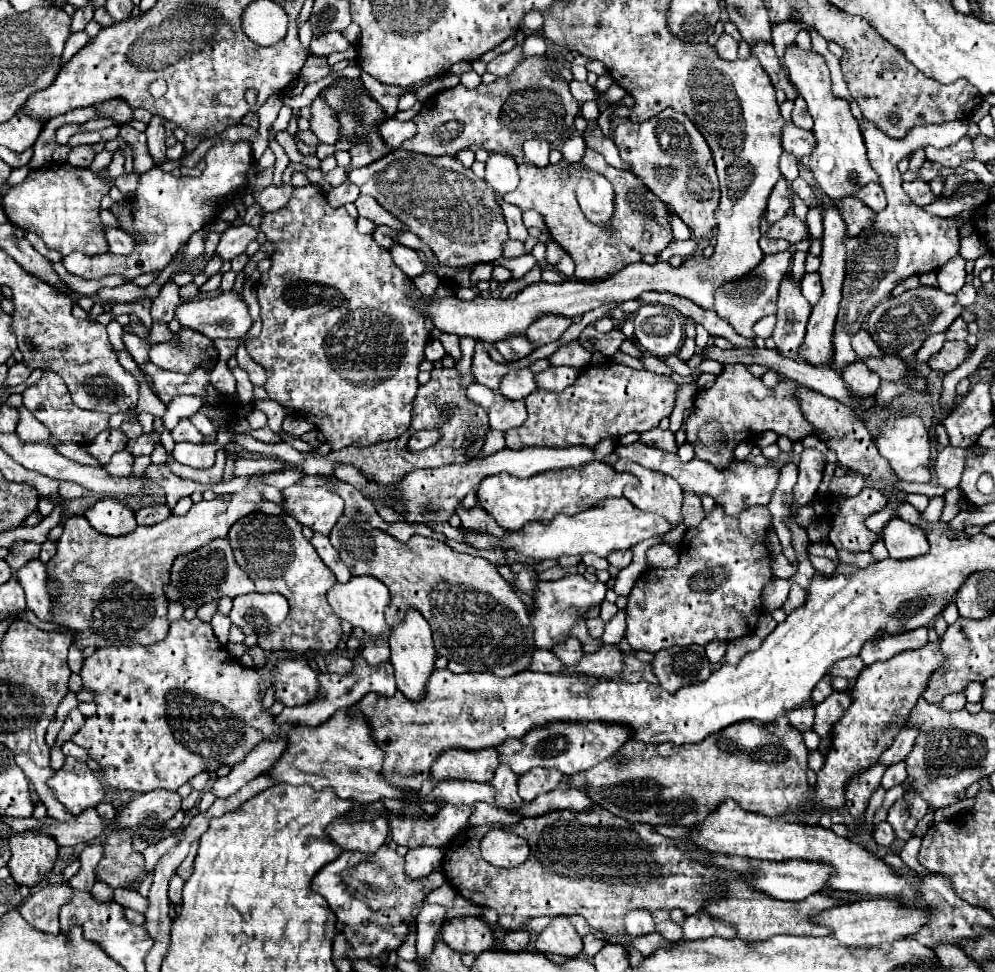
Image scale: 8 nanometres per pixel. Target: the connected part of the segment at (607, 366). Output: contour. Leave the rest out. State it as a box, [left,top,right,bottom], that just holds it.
[505,361,679,447]

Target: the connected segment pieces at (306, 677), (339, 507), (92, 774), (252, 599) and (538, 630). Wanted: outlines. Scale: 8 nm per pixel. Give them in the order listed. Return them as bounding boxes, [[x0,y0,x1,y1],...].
[[273,659,321,707],[281,485,343,535],[51,756,105,815],[231,593,289,635],[531,575,607,649]]

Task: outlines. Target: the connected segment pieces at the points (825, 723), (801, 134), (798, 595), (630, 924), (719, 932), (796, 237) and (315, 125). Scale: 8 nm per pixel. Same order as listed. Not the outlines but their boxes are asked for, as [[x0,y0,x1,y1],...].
[[813,693,851,737],[781,121,813,159],[783,583,807,615],[623,909,655,937],[683,913,737,941],[769,213,809,243],[311,97,339,145]]

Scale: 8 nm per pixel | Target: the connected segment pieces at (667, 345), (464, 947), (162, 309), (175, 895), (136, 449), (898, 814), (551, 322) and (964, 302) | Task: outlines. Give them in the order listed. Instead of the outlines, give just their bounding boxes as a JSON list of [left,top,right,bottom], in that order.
[[635,305,683,357],[441,917,493,955],[151,281,179,323],[169,875,185,905],[127,431,159,457],[887,799,911,841],[527,317,571,347],[956,284,977,307]]

